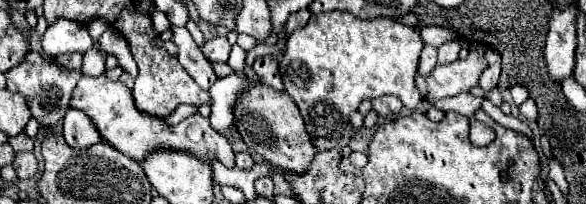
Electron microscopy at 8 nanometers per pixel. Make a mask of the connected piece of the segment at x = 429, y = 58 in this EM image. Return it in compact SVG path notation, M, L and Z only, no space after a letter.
M426 45L424 53L420 55L420 69L418 69L418 73L420 75L428 75L428 73L432 73L432 67L436 67L436 65L438 65L438 61L436 61L436 49L430 47L430 45Z

